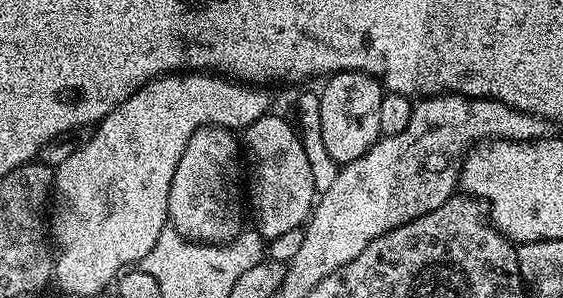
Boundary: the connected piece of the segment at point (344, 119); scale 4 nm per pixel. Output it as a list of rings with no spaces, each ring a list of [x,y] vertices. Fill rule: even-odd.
[[[338,71],[336,75],[328,76],[324,80],[325,88],[320,88],[321,104],[319,114],[323,120],[323,145],[327,145],[327,153],[338,165],[344,165],[363,157],[371,145],[375,145],[382,138],[379,129],[379,101],[383,94],[383,88],[373,76],[362,71]]]

